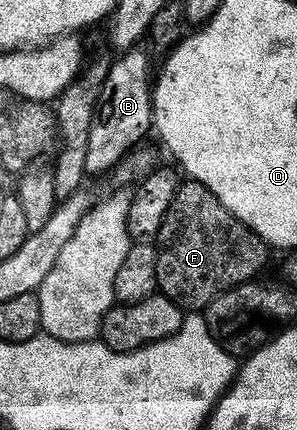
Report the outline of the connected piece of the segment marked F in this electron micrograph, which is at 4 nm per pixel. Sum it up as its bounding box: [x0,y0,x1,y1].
[155,179,271,312]

